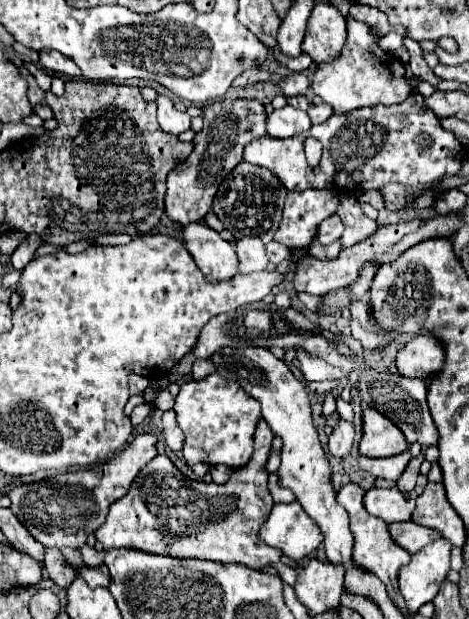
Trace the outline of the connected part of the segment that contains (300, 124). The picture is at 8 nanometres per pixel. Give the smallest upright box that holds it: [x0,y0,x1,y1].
[266,107,312,139]

